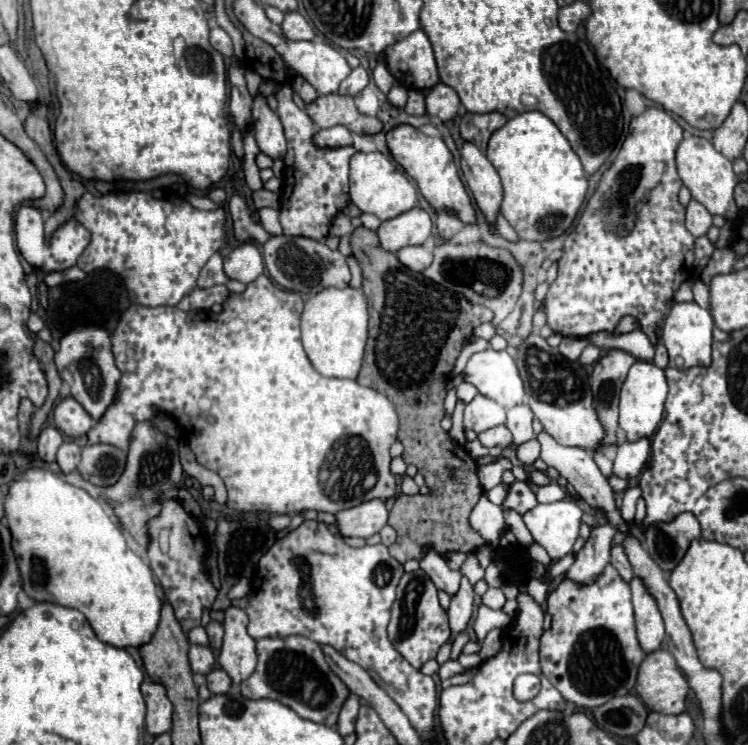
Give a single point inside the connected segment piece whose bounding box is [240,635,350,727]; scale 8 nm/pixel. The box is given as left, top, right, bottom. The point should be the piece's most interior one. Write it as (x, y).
(292, 669)

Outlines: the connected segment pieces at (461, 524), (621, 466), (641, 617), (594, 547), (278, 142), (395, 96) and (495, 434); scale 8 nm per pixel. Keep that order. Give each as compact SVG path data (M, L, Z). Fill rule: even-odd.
M356 227L352 231L350 245L352 255L362 267L362 289L370 301L368 345L358 383L380 391L394 403L400 417L398 439L404 445L402 457L408 465L418 467L432 491L426 497L418 497L420 501L412 501L408 511L394 511L392 507L388 525L398 533L398 539L388 547L390 555L400 563L420 559L420 547L426 543L430 543L442 557L450 551L472 553L486 545L468 523L470 511L482 495L482 485L476 475L478 465L444 429L440 429L440 421L444 417L446 373L450 373L460 355L462 339L472 333L474 325L490 321L492 313L486 307L472 305L464 295L452 293L426 279L422 273L404 267L394 253L380 247L378 235L366 227ZM450 469L456 471L456 479L450 477Z
M648 439L618 445L618 455L614 459L614 475L620 479L636 479L642 473L648 457L650 457Z
M632 577L632 603L636 615L636 631L638 641L644 653L656 651L664 641L664 619L660 615L656 599L648 593L646 583L640 577Z
M602 525L592 529L592 537L578 551L574 565L568 569L566 577L578 587L588 587L604 573L604 567L610 563L610 545L612 537L618 533L612 525Z
M256 97L252 105L252 119L254 119L254 133L262 153L272 159L282 159L286 155L286 137L278 115L268 107L264 97Z
M392 87L392 89L390 89L390 93L388 93L388 101L390 101L392 105L400 107L400 109L404 107L406 97L408 97L408 93L406 93L406 89L404 89L404 87Z
M498 425L498 427L494 427L494 429L482 431L482 433L478 435L478 439L480 439L480 443L482 443L484 447L488 447L488 449L492 449L492 447L504 449L504 447L508 447L508 445L512 443L512 435L510 435L510 431L506 429L506 425Z

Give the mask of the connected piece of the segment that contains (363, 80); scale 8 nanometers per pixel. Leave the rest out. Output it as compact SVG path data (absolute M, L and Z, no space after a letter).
M356 67L352 69L352 73L340 83L340 89L338 93L340 95L358 95L364 87L368 85L368 73L364 71L364 67Z

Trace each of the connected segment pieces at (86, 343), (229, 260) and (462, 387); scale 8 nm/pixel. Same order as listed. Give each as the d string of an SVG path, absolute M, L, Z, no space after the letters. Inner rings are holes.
M80 323L72 327L60 337L54 363L62 381L70 385L72 397L92 415L92 419L98 421L114 401L116 385L120 379L120 371L114 365L110 333L104 331L104 327L96 327L94 323Z
M244 243L232 249L230 255L224 259L224 273L230 279L252 283L258 275L264 273L264 263L258 247L252 243Z
M460 383L458 389L456 389L456 397L458 397L460 401L464 401L464 403L470 403L476 395L478 395L478 391L476 391L470 383Z

